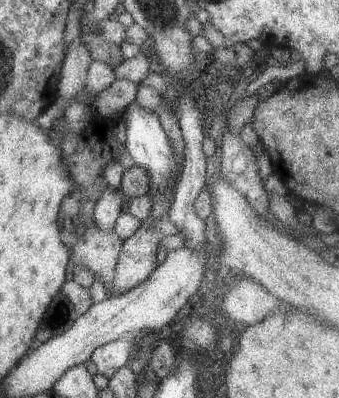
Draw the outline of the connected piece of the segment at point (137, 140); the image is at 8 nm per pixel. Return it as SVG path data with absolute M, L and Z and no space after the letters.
M132 101L123 110L123 116L120 117L125 127L124 151L128 152L134 165L144 169L149 176L148 198L155 199L158 195L164 193L171 198L175 189L181 162L173 150L170 148L168 137L160 124L158 113L153 113L148 109L141 108L136 102Z

